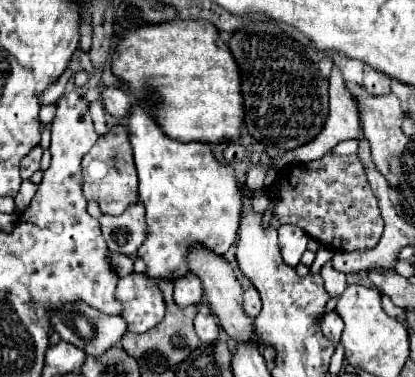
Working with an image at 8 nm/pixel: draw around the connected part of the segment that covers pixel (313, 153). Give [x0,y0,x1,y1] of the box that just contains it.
[272,67,360,169]

